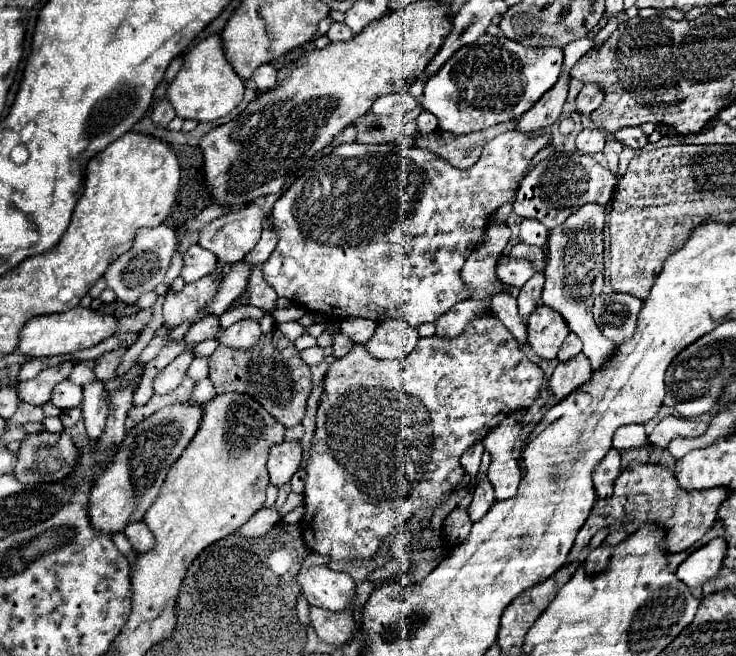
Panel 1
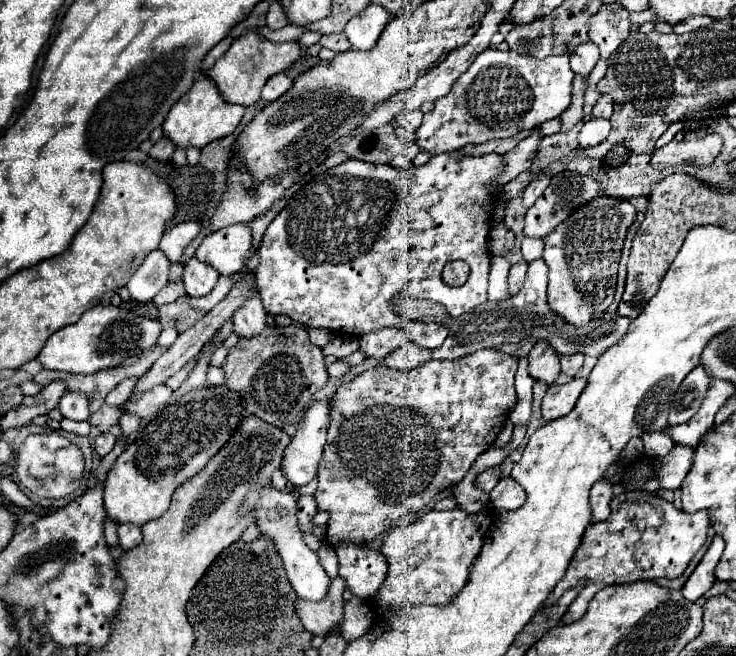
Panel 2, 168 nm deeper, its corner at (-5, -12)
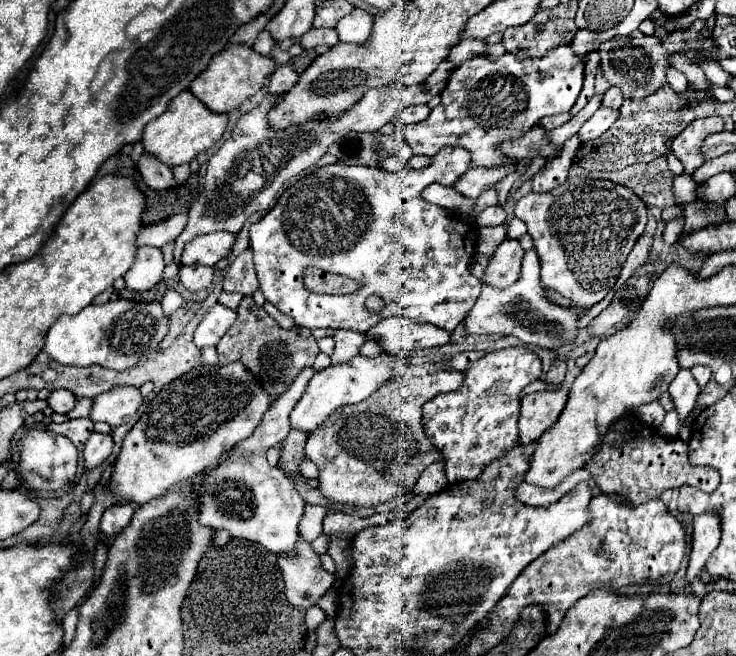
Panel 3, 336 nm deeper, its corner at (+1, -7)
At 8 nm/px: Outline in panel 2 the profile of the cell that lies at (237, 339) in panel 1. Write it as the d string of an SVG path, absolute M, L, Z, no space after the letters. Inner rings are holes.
M254 292L254 296L234 312L232 320L234 320L234 332L238 336L258 336L258 332L266 328L266 310L262 308L258 292Z

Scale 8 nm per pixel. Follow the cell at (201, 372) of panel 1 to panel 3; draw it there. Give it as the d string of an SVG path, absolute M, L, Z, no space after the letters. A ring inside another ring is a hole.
M216 303L206 313L206 317L202 319L202 323L194 331L194 343L196 343L196 347L198 349L208 347L208 345L214 347L222 339L222 335L232 327L232 323L236 321L236 317L238 317L236 309L224 307L222 303Z

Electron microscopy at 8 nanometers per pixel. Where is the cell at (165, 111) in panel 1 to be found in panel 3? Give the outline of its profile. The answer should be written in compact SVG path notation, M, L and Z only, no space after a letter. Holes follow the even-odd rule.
M148 153L142 155L142 159L138 163L138 171L140 171L144 183L154 191L164 191L164 189L170 189L172 185L176 185L172 169L168 165L164 165L162 161L152 159L152 155L148 155Z

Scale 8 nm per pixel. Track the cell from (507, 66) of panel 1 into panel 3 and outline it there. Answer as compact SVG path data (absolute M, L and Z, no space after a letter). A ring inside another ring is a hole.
M560 45L548 51L548 55L538 59L530 57L518 59L512 53L506 53L496 61L490 61L484 55L472 57L452 71L452 77L448 79L448 85L440 95L442 97L440 105L434 107L422 123L408 125L406 141L414 151L414 155L434 157L444 147L462 147L472 155L474 167L498 167L504 163L502 153L498 153L500 143L520 139L520 135L532 129L546 115L568 113L582 91L582 79L584 79L584 59L580 59L570 45Z

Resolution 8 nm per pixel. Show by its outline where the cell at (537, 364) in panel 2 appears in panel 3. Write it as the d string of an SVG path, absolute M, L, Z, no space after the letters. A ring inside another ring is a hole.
M526 347L492 351L464 371L464 385L458 391L436 395L422 407L424 431L440 451L448 483L476 479L482 469L502 453L518 445L520 393L542 375L540 357Z

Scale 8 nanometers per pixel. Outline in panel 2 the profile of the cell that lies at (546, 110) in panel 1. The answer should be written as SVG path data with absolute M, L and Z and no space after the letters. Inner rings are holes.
M534 128L528 138L524 138L514 150L510 150L510 152L504 154L506 172L498 178L500 186L504 186L512 178L516 178L520 172L524 172L524 170L528 170L532 166L540 142L542 142L542 132L540 132L540 128Z

